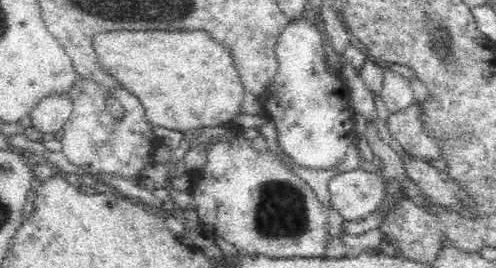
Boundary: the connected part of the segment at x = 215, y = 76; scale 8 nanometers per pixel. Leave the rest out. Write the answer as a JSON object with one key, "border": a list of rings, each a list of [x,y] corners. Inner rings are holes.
{"border":[[[204,30],[190,32],[104,32],[96,34],[94,49],[98,57],[98,65],[108,75],[114,75],[120,87],[126,88],[144,105],[146,119],[151,125],[184,132],[204,127],[224,126],[232,122],[242,110],[245,87],[242,85],[234,57],[228,47],[218,43]]]}

